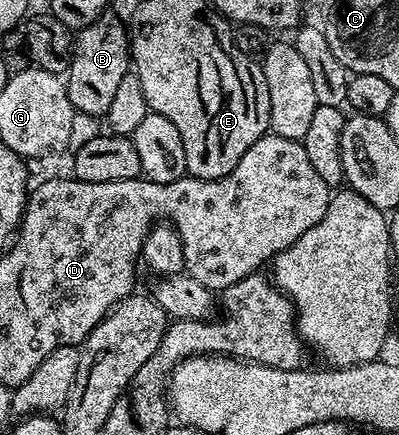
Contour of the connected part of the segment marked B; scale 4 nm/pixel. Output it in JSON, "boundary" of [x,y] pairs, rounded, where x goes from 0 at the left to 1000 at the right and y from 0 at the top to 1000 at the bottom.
{"boundary":[[[253,39],[188,74],[180,101],[180,138],[165,166],[165,193],[180,244],[198,262],[268,267],[276,241],[286,232],[286,214],[296,214],[296,195],[306,195],[306,177],[326,170],[326,80],[291,44]]]}

